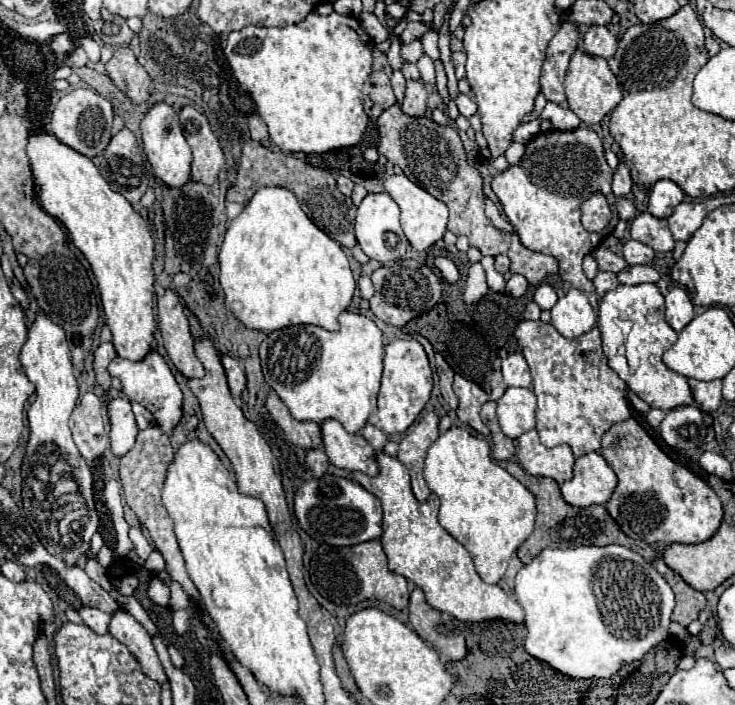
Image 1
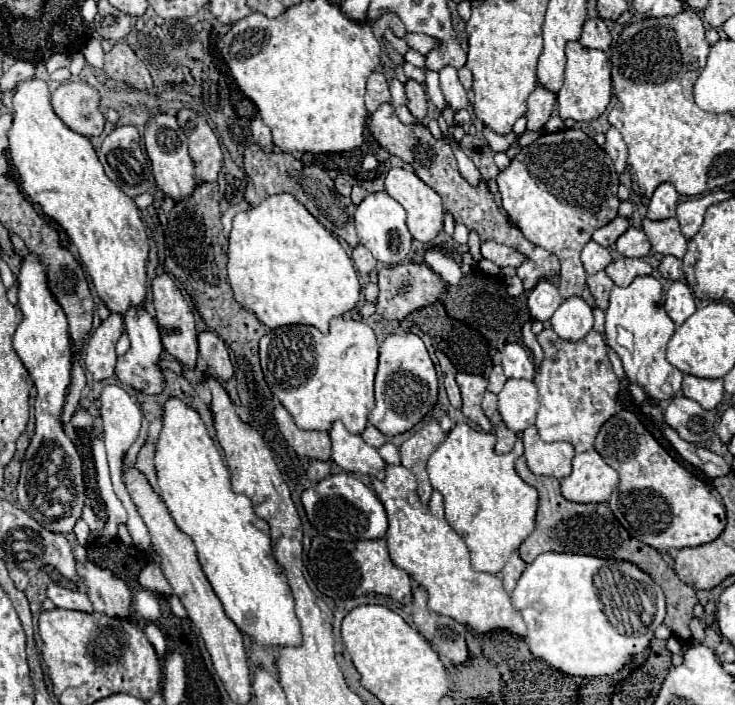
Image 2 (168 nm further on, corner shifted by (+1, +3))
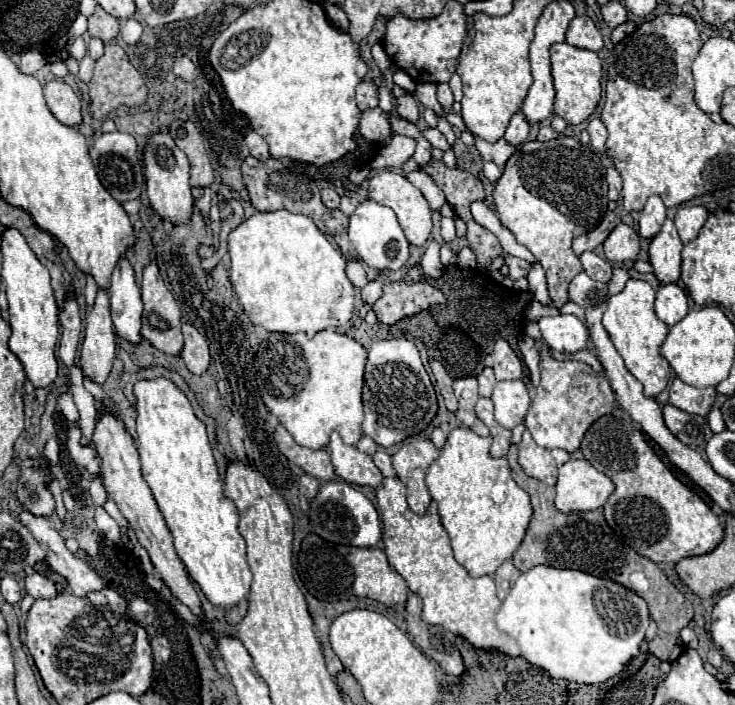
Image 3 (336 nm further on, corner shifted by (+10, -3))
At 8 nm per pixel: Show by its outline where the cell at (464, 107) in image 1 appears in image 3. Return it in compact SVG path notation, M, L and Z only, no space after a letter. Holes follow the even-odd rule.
M438 83L438 101L442 105L442 109L446 113L452 111L452 103L454 103L454 97L452 97L452 89L448 83Z

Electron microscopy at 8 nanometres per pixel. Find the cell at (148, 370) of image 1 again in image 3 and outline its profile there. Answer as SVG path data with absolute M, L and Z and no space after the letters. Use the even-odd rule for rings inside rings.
M124 255L112 273L110 285L110 303L112 303L112 321L116 335L126 339L132 345L142 341L142 299L140 289L134 279L134 271Z

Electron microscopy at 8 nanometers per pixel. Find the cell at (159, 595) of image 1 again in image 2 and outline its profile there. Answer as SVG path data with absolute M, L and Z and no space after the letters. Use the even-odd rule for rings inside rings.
M151 561L151 563L141 571L139 583L141 583L141 587L151 589L151 591L155 591L155 593L161 593L161 595L165 595L165 597L171 595L171 585L169 585L169 581L165 579L165 575L161 573L161 569L159 569L159 565L157 565L155 561Z

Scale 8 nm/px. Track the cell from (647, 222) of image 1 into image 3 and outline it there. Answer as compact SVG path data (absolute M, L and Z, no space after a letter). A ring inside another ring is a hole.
M666 219L664 227L658 235L650 239L648 245L648 255L650 263L654 267L654 275L660 283L672 283L678 281L680 277L680 251L682 251L682 241L676 233L674 221Z

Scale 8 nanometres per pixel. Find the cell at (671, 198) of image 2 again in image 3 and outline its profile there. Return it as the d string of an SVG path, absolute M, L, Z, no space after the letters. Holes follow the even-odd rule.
M658 195L650 197L642 209L640 217L640 235L646 239L652 239L660 229L666 219L666 205Z

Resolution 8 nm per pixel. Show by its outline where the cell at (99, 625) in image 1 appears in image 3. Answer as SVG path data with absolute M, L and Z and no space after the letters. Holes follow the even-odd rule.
M32 573L28 579L26 579L26 593L32 595L34 599L54 599L58 595L58 589L56 585L46 579L44 575L40 573Z

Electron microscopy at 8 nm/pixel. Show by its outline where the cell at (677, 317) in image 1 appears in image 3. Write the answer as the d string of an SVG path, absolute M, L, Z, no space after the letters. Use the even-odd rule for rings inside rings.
M662 285L656 293L656 315L668 325L676 325L688 313L688 299L680 285Z

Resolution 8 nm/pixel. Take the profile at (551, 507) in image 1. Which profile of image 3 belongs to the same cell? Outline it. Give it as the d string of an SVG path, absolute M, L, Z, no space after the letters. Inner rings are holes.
M512 445L506 459L510 461L512 477L522 487L534 507L532 521L528 525L526 537L518 551L514 553L512 561L518 571L528 571L534 565L550 565L550 567L562 567L562 569L580 569L598 577L606 577L612 581L618 581L620 585L632 589L638 593L650 607L650 615L658 625L658 635L650 641L650 653L656 655L660 661L676 661L680 653L684 651L680 641L680 631L692 621L694 611L692 603L668 581L664 571L652 563L650 559L638 555L628 545L620 543L614 537L614 531L608 527L602 511L586 511L586 513L562 513L556 509L552 501L552 487L546 483L540 483L538 479L528 477L522 467L518 465L518 447Z

